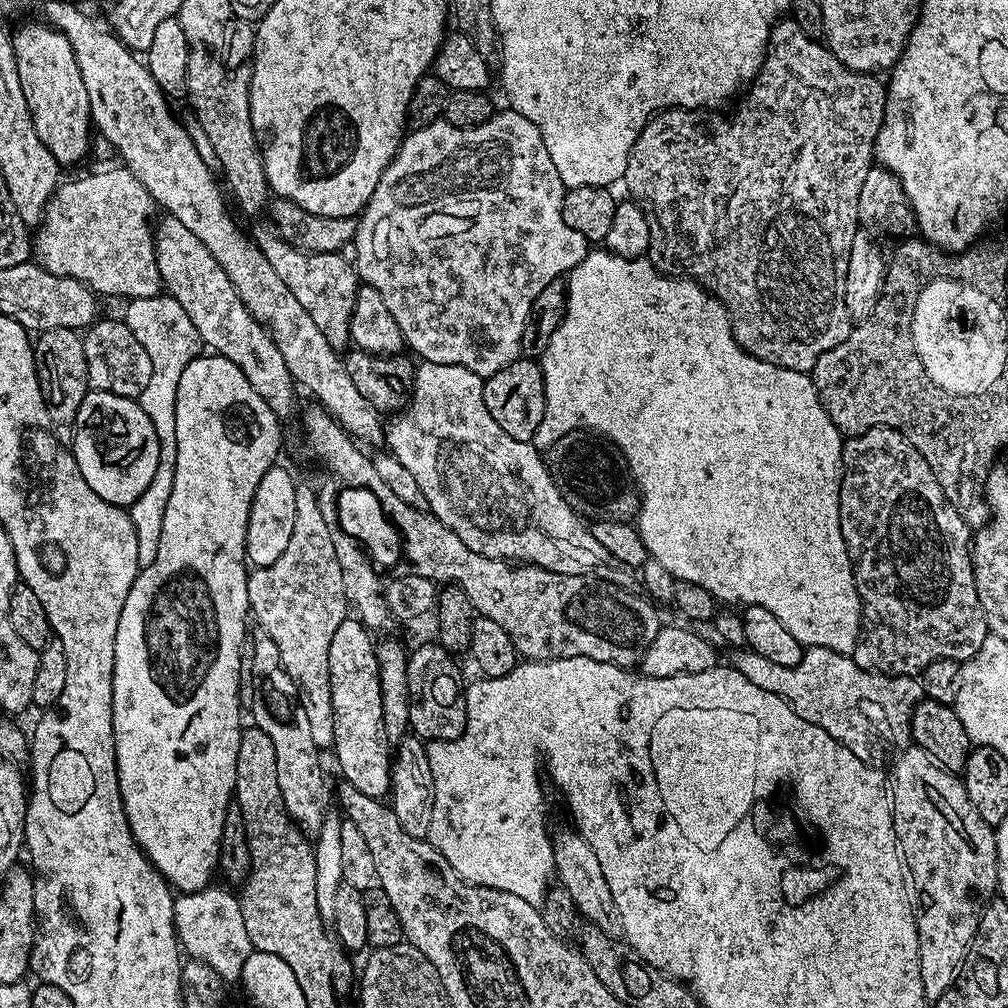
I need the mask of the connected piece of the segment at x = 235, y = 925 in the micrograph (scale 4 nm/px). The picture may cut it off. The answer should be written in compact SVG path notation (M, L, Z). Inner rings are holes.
M209 886L175 897L176 938L180 941L181 949L191 959L209 964L225 982L236 982L242 974L242 966L246 966L246 958L254 949L246 934L246 922L242 922L239 895L227 887L216 887Z

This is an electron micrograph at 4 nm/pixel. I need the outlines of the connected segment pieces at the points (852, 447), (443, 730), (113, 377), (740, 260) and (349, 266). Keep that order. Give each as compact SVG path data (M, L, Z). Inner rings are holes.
M868 428L861 436L853 436L843 441L842 475L840 477L840 529L842 538L848 547L848 557L852 563L852 573L856 589L860 595L860 633L856 639L854 650L850 653L852 661L867 672L881 672L883 676L916 676L924 671L930 662L950 658L961 662L978 654L978 646L989 636L986 614L982 610L982 602L978 602L978 586L974 582L972 569L972 549L970 547L970 529L964 519L954 510L952 503L946 498L942 486L938 486L938 478L926 466L926 458L914 450L914 446L898 430L893 428Z
M438 642L420 644L408 652L408 727L425 742L456 740L466 726L466 698L460 688L457 657Z
M97 319L96 323L83 333L83 338L89 389L93 392L118 394L131 400L139 398L142 390L146 390L147 384L150 383L152 359L150 354L146 354L142 342L134 338L134 334L128 329L123 319Z
M781 18L772 27L768 39L768 52L764 55L760 73L752 79L743 95L735 101L736 109L733 110L729 120L723 120L720 114L709 114L704 110L669 108L656 113L644 125L638 138L632 142L622 184L623 187L628 187L627 195L640 205L650 226L646 259L657 266L677 264L681 268L677 269L685 277L704 285L731 316L730 330L736 341L750 355L758 358L761 364L772 364L776 369L785 372L811 373L818 358L826 354L826 350L846 342L846 338L852 332L854 321L846 310L844 283L850 246L854 242L854 234L860 224L858 194L862 194L862 182L866 179L868 169L873 167L876 139L884 117L884 103L888 89L885 81L880 79L881 77L876 74L850 70L830 51L827 43L811 40L809 36L802 34L802 26L798 26L796 20Z
M275 227L272 228L260 228L254 233L257 246L262 250L262 254L266 254L266 262L270 262L278 278L286 282L290 294L298 298L306 314L310 314L310 319L318 325L318 330L322 330L326 342L330 342L330 346L337 350L347 349L352 338L350 318L358 287L353 261L349 257L347 260L340 252L302 252Z

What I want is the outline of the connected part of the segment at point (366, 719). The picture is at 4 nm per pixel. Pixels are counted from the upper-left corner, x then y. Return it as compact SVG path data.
M346 618L330 641L330 694L334 702L334 742L331 751L336 752L336 764L341 772L339 775L348 780L350 786L362 790L362 794L380 800L387 797L392 790L392 761L386 726L382 718L380 667L372 636L373 633L365 628L359 619Z

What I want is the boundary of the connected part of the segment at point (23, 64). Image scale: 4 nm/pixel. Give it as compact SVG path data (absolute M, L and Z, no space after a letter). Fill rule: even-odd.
M39 23L24 24L17 32L11 33L18 82L22 82L22 94L26 94L26 106L30 106L34 130L38 130L42 146L54 154L61 166L68 166L78 163L87 154L88 139L94 136L90 98L70 42L66 42L61 32L51 24Z

